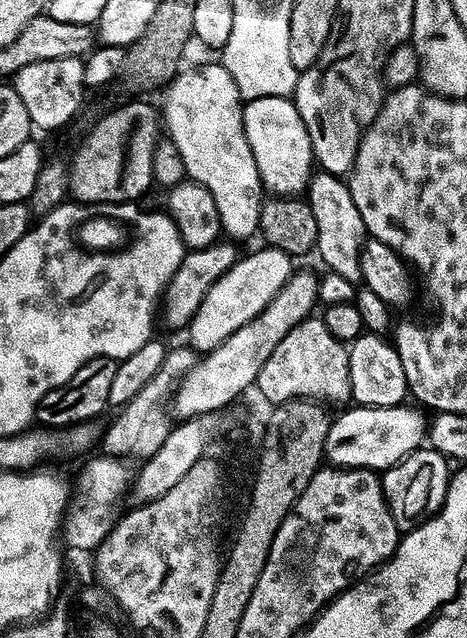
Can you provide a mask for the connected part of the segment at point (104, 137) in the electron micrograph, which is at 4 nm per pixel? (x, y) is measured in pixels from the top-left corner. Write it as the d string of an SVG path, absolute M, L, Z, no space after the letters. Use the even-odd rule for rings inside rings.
M128 104L112 112L88 137L84 145L70 160L67 169L68 190L71 199L78 204L131 204L143 201L143 196L154 188L153 174L156 148L162 140L162 116L148 104Z

